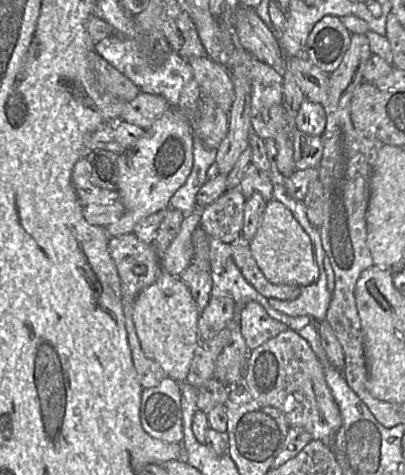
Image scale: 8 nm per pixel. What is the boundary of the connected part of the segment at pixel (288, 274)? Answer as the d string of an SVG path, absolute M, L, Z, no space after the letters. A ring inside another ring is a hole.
M276 200L266 203L261 224L250 241L250 249L257 265L273 284L306 287L319 278L319 268L309 235L291 211Z

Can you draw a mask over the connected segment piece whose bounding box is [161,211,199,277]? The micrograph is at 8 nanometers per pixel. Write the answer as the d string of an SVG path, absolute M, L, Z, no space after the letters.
M199 211L185 214L181 230L164 253L161 261L163 271L179 277L193 261L192 235L199 226Z

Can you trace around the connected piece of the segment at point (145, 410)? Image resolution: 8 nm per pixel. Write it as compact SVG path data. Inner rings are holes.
M167 377L157 386L143 389L140 419L151 437L182 443L181 384Z

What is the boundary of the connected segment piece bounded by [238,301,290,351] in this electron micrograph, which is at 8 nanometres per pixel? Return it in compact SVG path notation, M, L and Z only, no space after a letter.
M249 302L241 307L238 314L240 332L251 351L290 330L286 324L272 318L258 302Z

